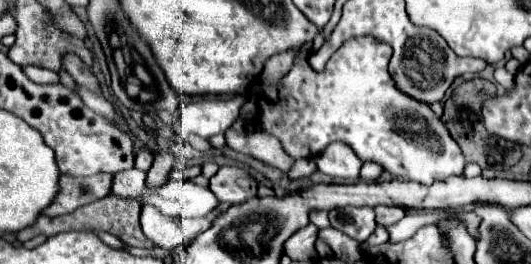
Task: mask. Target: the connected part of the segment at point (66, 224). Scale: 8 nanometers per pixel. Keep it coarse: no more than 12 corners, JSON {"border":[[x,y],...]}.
{"border":[[106,195],[74,213],[40,215],[18,233],[52,237],[62,231],[108,231],[134,247],[144,237],[136,199]]}

